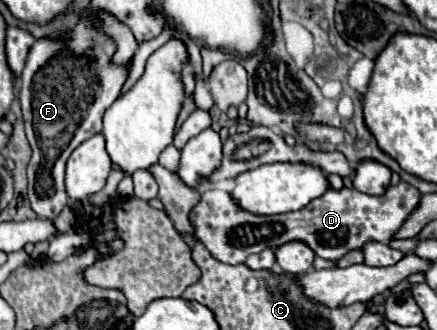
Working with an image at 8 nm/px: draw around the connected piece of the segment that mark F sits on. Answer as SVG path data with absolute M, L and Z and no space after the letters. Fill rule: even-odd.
M80 18L70 40L36 40L28 52L22 72L20 104L24 116L26 138L32 148L28 164L28 202L42 220L54 220L64 206L68 194L64 190L64 166L68 156L84 140L102 132L102 114L118 98L128 76L126 66L110 64L114 44L96 30L96 22Z

